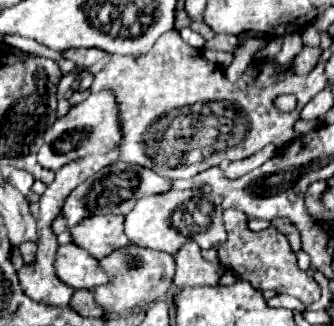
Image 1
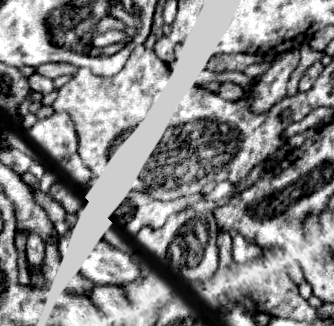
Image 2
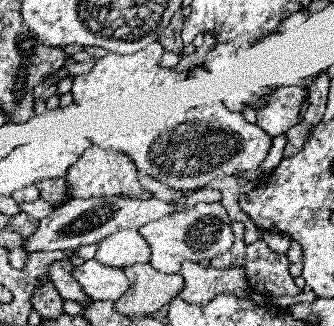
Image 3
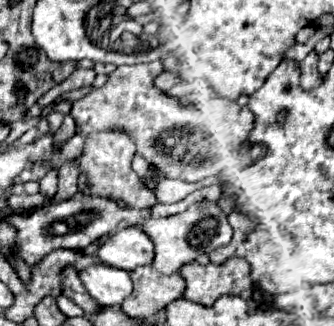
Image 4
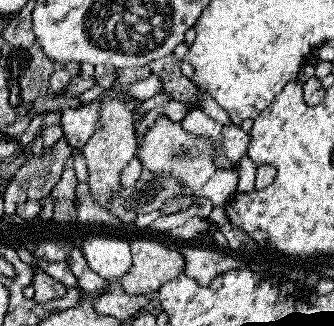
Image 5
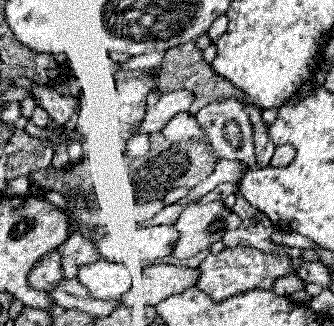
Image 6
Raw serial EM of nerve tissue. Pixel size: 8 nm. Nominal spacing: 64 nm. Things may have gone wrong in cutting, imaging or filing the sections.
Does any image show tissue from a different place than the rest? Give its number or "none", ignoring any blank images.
none

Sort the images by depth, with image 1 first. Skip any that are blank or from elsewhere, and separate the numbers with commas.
1, 2, 3, 4, 5, 6

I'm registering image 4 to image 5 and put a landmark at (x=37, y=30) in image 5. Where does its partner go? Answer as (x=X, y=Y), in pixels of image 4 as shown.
(x=40, y=30)

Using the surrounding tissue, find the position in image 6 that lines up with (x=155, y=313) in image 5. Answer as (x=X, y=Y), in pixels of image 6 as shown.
(x=158, y=324)

